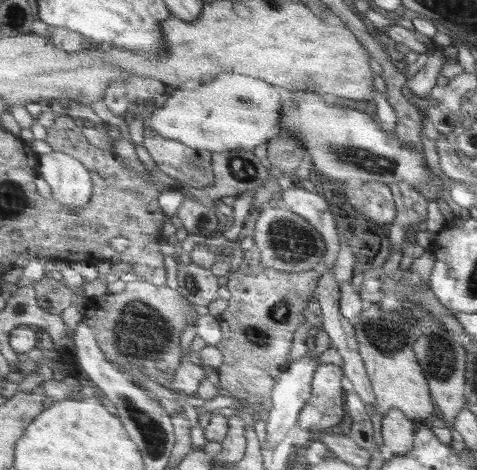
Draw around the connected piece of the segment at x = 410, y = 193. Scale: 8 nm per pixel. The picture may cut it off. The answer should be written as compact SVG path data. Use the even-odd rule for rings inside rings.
M410 183L387 184L390 187L395 207L396 218L390 224L390 242L403 249L406 238L406 231L412 224L419 224L426 221L427 200Z

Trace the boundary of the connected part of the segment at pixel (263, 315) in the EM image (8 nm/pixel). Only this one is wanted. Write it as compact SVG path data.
M256 246L243 253L240 266L229 275L230 306L218 316L225 336L218 347L226 360L217 372L225 393L254 406L261 404L269 412L273 386L288 368L286 360L292 348L294 330L304 322L302 310L306 308L320 274L316 274L314 269L286 272L266 268Z

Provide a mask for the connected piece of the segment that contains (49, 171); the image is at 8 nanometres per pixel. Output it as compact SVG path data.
M56 150L39 159L42 160L40 174L50 184L54 198L72 210L86 208L94 196L95 182L81 160L71 153Z

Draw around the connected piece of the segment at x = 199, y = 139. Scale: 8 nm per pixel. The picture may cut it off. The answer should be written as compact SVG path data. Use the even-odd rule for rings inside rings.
M226 74L196 90L190 90L190 86L173 90L168 102L145 120L144 128L152 127L162 136L185 142L198 150L226 152L245 148L253 151L269 141L268 134L280 124L282 107L282 96L276 94L272 84L250 76Z

